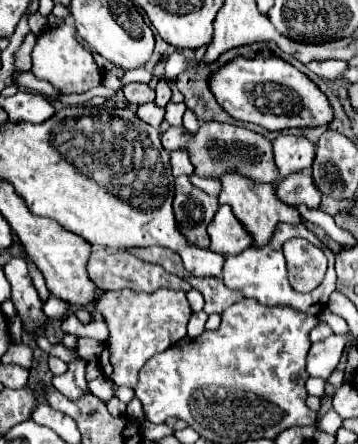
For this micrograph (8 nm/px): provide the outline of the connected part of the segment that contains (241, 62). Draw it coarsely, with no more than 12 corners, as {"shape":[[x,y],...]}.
{"shape":[[279,56],[209,76],[229,116],[267,130],[333,120],[327,96]]}

